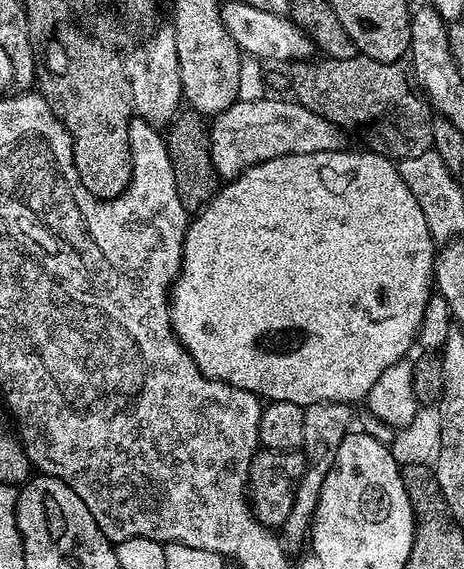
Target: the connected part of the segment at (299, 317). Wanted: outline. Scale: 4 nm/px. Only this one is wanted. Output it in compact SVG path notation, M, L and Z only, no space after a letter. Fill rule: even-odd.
M371 150L344 151L290 154L250 166L235 180L225 183L214 199L195 213L184 239L180 273L170 289L170 307L172 329L203 376L221 380L223 384L232 384L268 402L281 400L301 406L338 402L352 406L355 400L363 401L367 397L370 386L382 378L382 370L394 366L409 355L408 351L420 332L428 299L434 296L438 248L427 228L426 216L418 199L414 198L410 187L406 186L397 172L397 165L388 157Z

